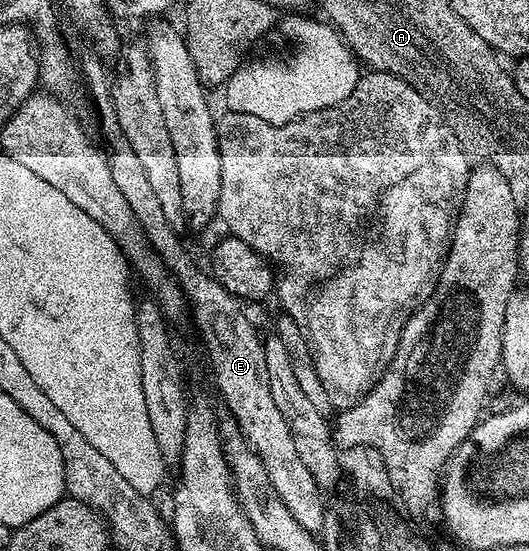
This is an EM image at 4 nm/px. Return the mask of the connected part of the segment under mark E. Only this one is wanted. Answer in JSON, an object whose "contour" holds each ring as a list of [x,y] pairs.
{"contour":[[[95,57],[84,59],[83,77],[87,80],[87,89],[91,92],[92,103],[95,104],[95,113],[99,116],[99,133],[107,140],[109,171],[113,171],[113,179],[117,182],[121,195],[125,195],[143,236],[167,266],[168,272],[174,276],[179,288],[184,292],[184,297],[187,298],[191,319],[194,319],[205,343],[215,385],[230,411],[230,418],[238,424],[239,432],[261,459],[276,496],[289,508],[299,526],[317,533],[324,523],[327,510],[326,503],[323,503],[324,494],[308,467],[302,462],[301,455],[294,445],[293,435],[290,434],[289,427],[286,426],[285,419],[282,418],[281,411],[270,394],[262,336],[257,335],[240,298],[222,287],[210,272],[204,268],[202,270],[190,251],[183,246],[183,241],[179,238],[182,237],[180,230],[169,227],[145,170],[137,160],[133,147],[129,147],[121,131],[121,123],[117,123],[117,111],[113,107],[109,77],[107,81],[107,73],[98,61],[100,58]]]}

